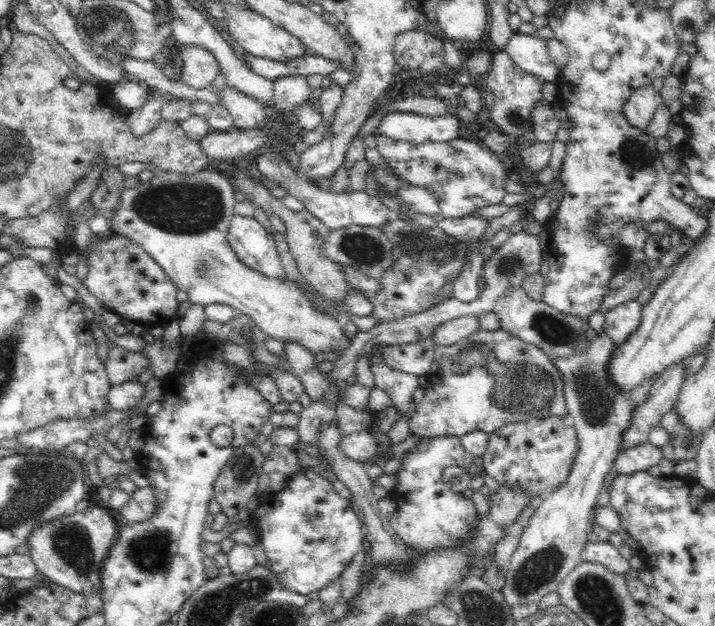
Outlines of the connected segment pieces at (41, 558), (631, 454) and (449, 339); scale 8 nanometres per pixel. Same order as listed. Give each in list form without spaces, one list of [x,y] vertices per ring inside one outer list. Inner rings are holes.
[[[89,505],[81,513],[73,512],[54,520],[54,522],[38,526],[28,538],[28,543],[31,546],[29,555],[38,565],[38,572],[44,573],[53,583],[76,593],[101,594],[103,590],[102,566],[104,566],[104,560],[117,537],[117,528],[116,521],[112,519],[107,509],[98,505]]]
[[[647,441],[639,446],[630,448],[624,453],[618,454],[613,460],[613,466],[619,474],[635,473],[645,471],[649,466],[658,464],[661,458],[661,450],[653,446],[650,441]]]
[[[462,316],[442,324],[438,324],[431,335],[436,347],[448,347],[470,337],[476,330],[480,330],[476,316]]]

